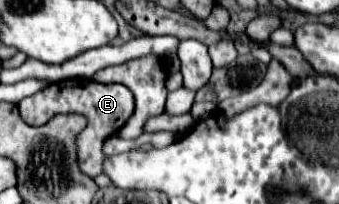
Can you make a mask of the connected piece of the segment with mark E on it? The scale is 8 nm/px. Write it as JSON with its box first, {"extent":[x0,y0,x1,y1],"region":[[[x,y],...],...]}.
{"extent":[20,80,134,178],"region":[[[62,80],[54,82],[52,86],[46,86],[42,92],[24,98],[20,104],[20,114],[24,122],[32,126],[41,126],[41,120],[50,120],[56,114],[84,114],[88,118],[88,126],[78,134],[78,162],[80,170],[90,174],[92,178],[102,174],[102,164],[104,164],[104,152],[102,146],[112,136],[118,132],[128,118],[134,112],[134,96],[124,84],[98,84],[92,80]]]}

